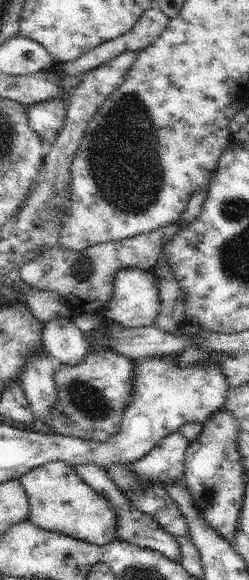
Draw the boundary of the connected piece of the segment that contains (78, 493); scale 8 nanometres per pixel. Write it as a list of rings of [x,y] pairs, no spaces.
[[[51,461],[24,474],[19,482],[29,501],[27,520],[44,531],[101,546],[116,540],[116,514],[106,499],[99,496],[63,461]]]

